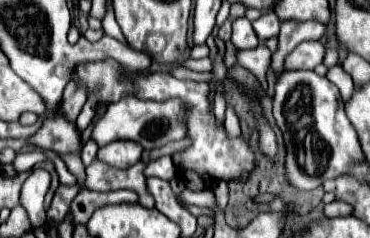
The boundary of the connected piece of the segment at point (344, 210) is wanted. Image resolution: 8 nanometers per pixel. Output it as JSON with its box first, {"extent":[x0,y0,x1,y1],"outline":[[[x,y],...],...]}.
{"extent":[324,201,352,218],"outline":[[[334,201],[324,205],[324,214],[328,218],[344,217],[351,215],[352,207],[342,201]]]}

